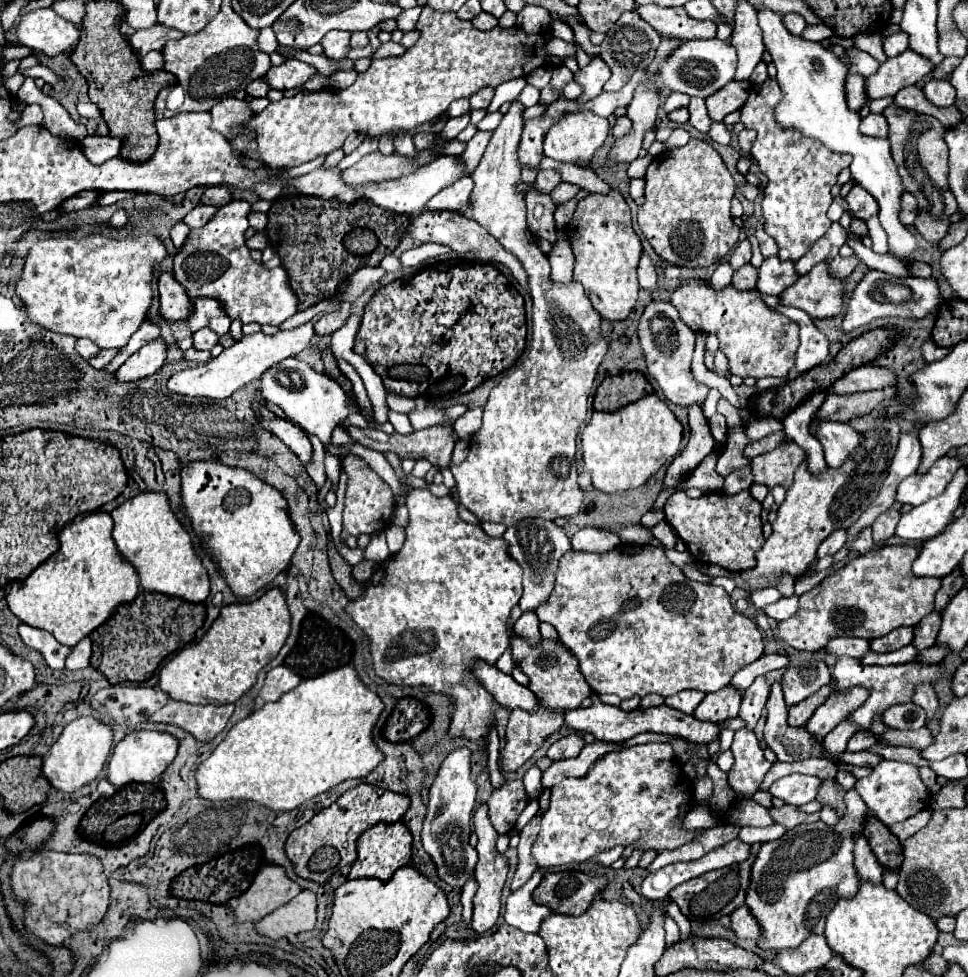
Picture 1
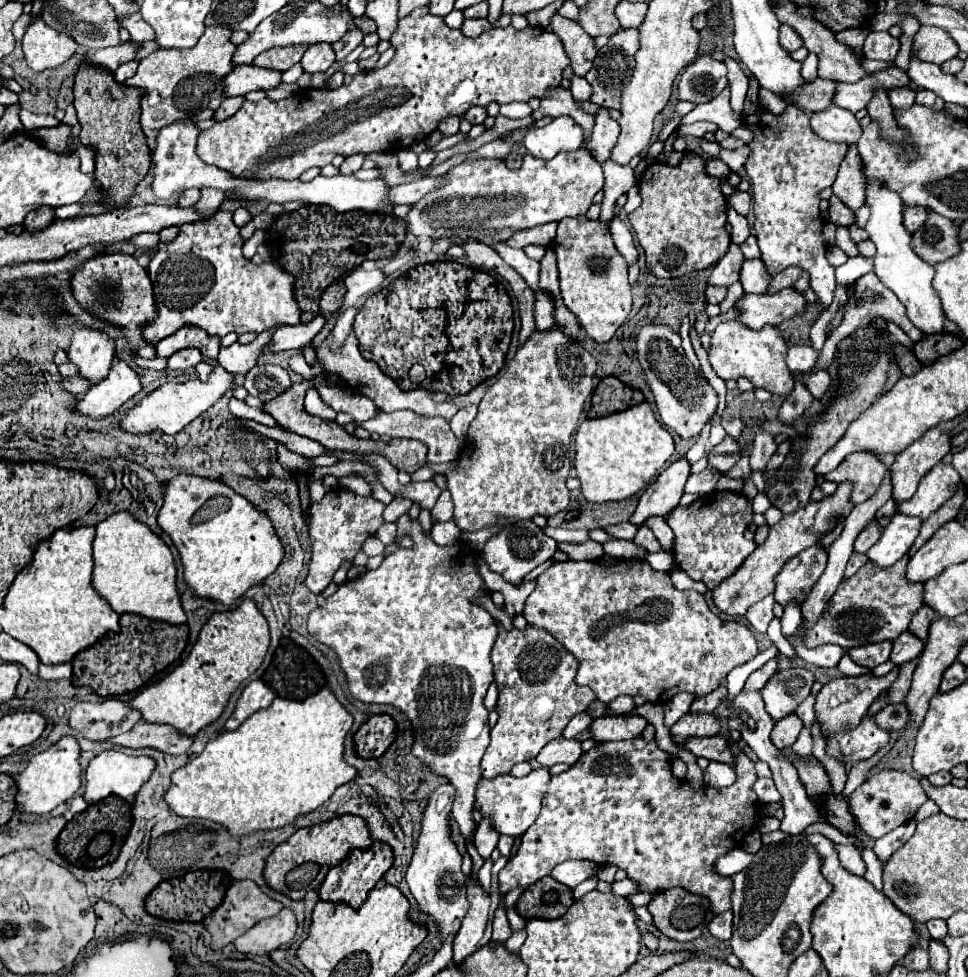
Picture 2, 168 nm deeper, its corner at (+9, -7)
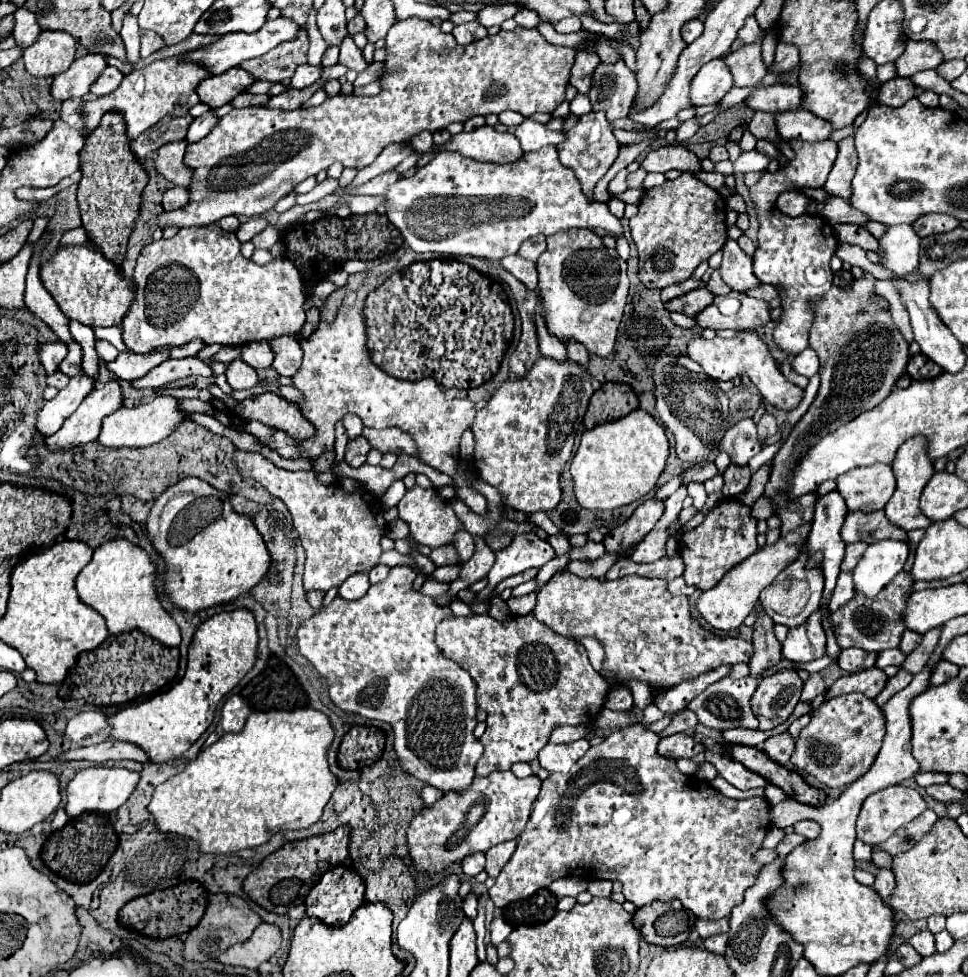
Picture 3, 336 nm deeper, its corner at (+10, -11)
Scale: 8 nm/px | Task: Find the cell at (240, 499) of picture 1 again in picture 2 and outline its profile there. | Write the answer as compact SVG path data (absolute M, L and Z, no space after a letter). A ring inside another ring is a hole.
M178 475L174 477L164 491L164 505L158 511L158 527L170 535L174 541L182 565L184 565L184 583L186 587L202 599L214 599L224 605L234 605L250 587L260 585L282 561L282 545L270 527L270 519L260 511L254 511L242 495L234 493L222 481L212 481L206 477Z

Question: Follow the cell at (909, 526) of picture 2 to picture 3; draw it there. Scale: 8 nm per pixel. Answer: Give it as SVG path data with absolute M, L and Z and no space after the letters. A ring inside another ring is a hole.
M885 539L869 545L853 569L855 591L867 597L877 595L903 569L907 555L909 545L905 541Z

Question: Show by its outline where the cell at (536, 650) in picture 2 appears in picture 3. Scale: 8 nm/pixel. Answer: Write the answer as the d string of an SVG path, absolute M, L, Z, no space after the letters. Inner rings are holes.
M489 615L451 617L437 625L435 641L445 657L457 661L469 671L477 683L477 705L487 711L487 731L481 735L485 753L477 763L477 775L485 777L493 771L509 771L513 763L533 761L537 753L547 745L549 733L557 725L593 725L609 693L609 685L587 659L587 651L573 639L563 639L547 625L533 619L533 615L513 617L505 623L495 621Z

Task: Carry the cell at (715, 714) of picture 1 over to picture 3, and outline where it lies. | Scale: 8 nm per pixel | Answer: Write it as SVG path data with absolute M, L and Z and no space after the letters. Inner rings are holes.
M677 733L677 735L669 735L669 737L661 739L657 751L663 757L681 759L681 757L695 757L695 755L703 753L705 745L701 741L697 743L695 737L691 737L687 733Z

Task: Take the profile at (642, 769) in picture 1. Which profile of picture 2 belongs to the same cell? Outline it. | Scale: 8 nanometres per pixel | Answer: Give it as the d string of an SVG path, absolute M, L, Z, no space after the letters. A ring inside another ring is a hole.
M638 735L624 741L594 745L590 751L582 753L578 763L574 763L568 771L550 779L538 819L522 835L516 855L508 859L506 867L498 873L500 893L506 895L516 887L530 887L538 879L550 875L558 863L568 859L586 859L594 861L596 865L616 865L618 869L626 871L628 879L638 885L638 891L658 893L672 887L682 887L694 895L706 897L714 915L730 911L732 879L718 875L714 871L714 863L718 857L740 847L744 837L758 827L760 809L760 803L756 807L756 795L750 791L756 779L754 763L736 745L730 745L730 749L734 755L738 755L738 781L722 789L704 785L696 791L684 779L674 777L672 759L658 747L656 741L644 741L642 735Z

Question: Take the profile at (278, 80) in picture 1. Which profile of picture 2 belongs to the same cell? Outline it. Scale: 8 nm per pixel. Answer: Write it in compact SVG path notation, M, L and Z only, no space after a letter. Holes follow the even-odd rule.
M238 65L224 79L224 95L238 97L250 91L268 91L280 85L280 71L260 69L254 65Z

